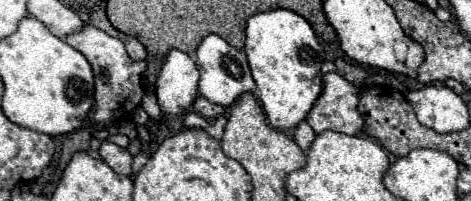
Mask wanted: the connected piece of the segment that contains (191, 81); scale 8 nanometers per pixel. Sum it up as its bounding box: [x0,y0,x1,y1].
[156,50,200,114]

